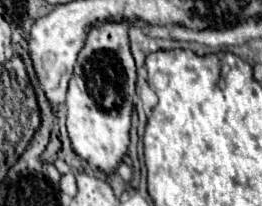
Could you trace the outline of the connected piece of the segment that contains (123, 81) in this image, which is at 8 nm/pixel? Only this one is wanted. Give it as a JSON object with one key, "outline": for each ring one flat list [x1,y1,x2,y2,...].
{"outline":[[101,23,89,29,83,49,79,51,75,73,69,81,67,91,67,131,71,137,73,151,83,157,87,163,99,167,103,173,111,173,121,163,123,155,129,147,129,127,131,127,131,111,133,111,133,95,135,95,135,61,129,49,127,23]]}

